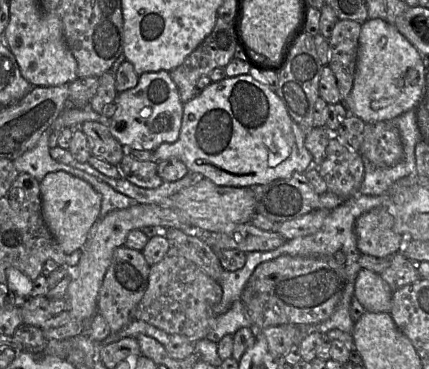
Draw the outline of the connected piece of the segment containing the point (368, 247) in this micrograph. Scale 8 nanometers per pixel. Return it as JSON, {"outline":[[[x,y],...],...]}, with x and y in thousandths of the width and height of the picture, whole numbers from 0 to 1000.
{"outline":[[[876,564],[837,585],[825,610],[837,683],[879,699],[923,688],[939,640],[921,629],[916,612],[918,591],[897,564]]]}

